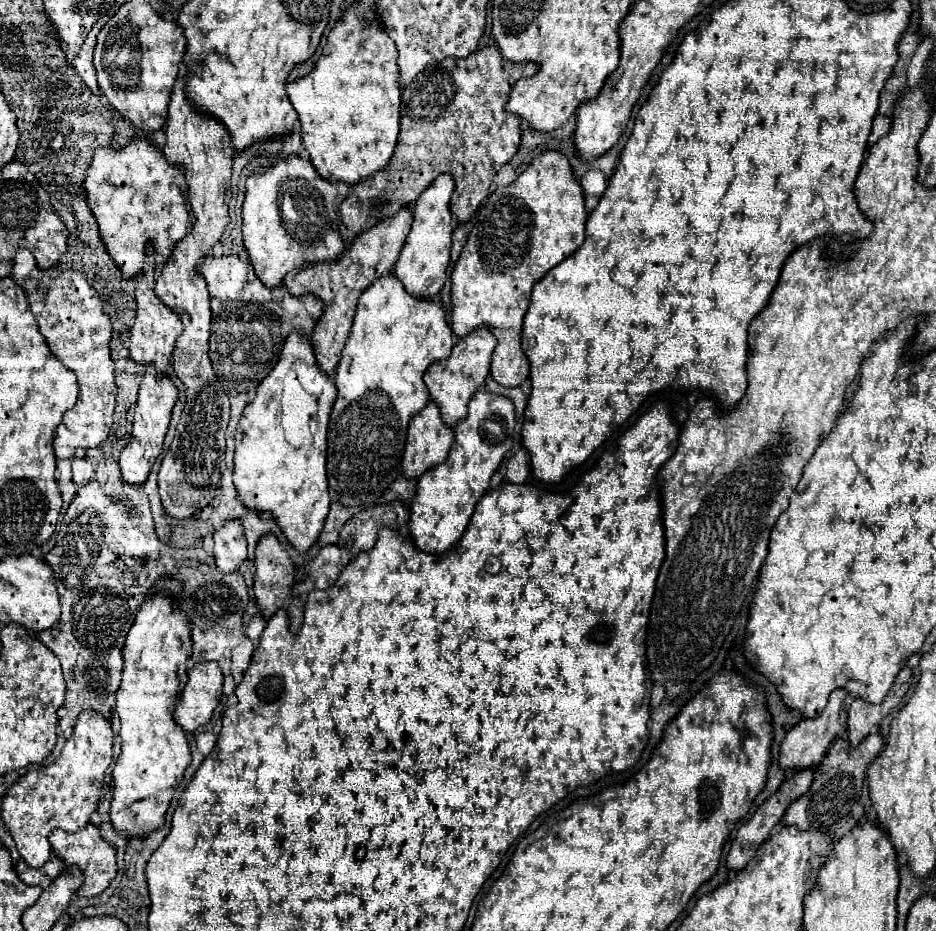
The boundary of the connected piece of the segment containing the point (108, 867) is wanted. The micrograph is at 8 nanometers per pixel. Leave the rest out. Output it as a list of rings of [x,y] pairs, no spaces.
[[[87,824],[85,828],[81,828],[79,832],[63,832],[61,828],[57,828],[55,832],[51,832],[49,836],[49,842],[51,842],[51,848],[55,850],[57,856],[63,858],[65,866],[71,868],[71,866],[77,866],[85,880],[83,880],[83,886],[79,888],[79,896],[97,896],[101,894],[109,882],[115,878],[117,874],[117,860],[115,860],[115,846],[111,842],[107,842],[103,836],[101,836],[101,830],[95,826],[95,824]]]

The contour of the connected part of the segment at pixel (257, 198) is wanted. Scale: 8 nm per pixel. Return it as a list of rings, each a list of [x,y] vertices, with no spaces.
[[[297,154],[279,158],[271,166],[261,166],[247,178],[247,192],[243,202],[243,240],[245,240],[247,254],[253,262],[255,274],[265,286],[273,288],[281,284],[287,272],[307,262],[335,260],[341,256],[345,246],[339,232],[339,224],[341,224],[339,204],[347,196],[347,188],[349,186],[345,182],[323,180],[315,170],[315,166],[311,164],[311,160],[301,158]]]

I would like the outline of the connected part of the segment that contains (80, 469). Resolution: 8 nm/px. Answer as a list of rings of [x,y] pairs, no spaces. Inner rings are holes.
[[[75,458],[73,460],[73,482],[77,486],[83,486],[83,484],[89,484],[91,476],[93,476],[91,462],[87,462],[85,458]]]

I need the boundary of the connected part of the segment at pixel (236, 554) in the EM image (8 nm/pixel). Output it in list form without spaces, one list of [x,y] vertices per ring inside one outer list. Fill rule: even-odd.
[[[227,520],[213,532],[215,564],[221,572],[235,572],[247,558],[247,540],[243,540],[243,526],[239,520]]]

